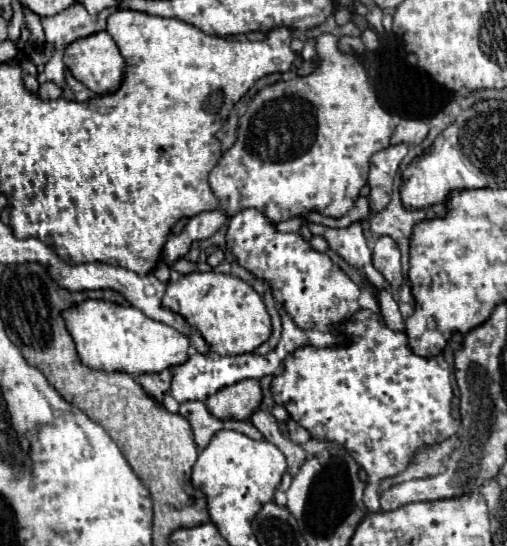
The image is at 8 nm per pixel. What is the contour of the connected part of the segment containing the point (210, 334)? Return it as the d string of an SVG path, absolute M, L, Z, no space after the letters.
M192 272L180 276L176 282L168 282L162 306L180 314L190 328L194 328L210 346L212 354L236 356L246 354L264 344L270 338L272 324L264 300L252 286L230 274L216 272Z

